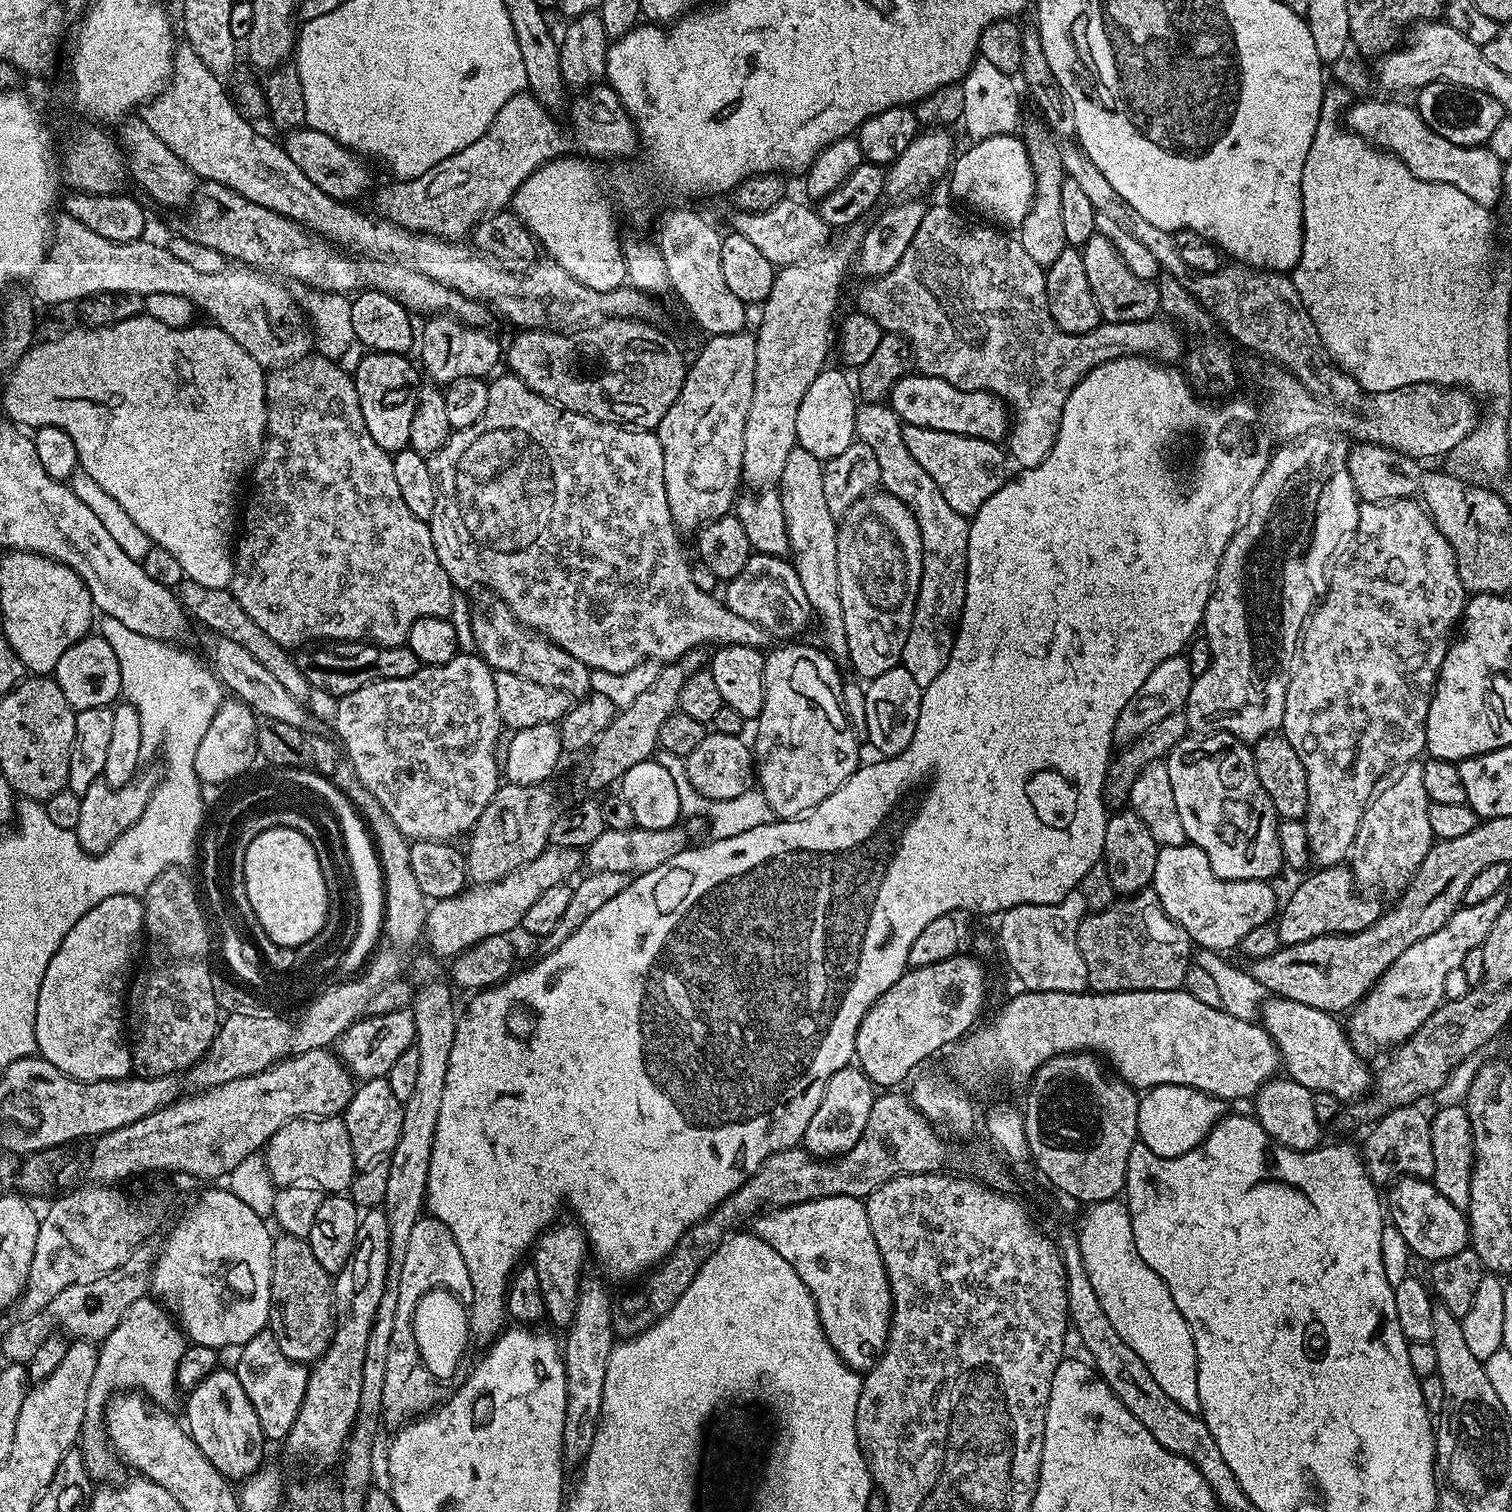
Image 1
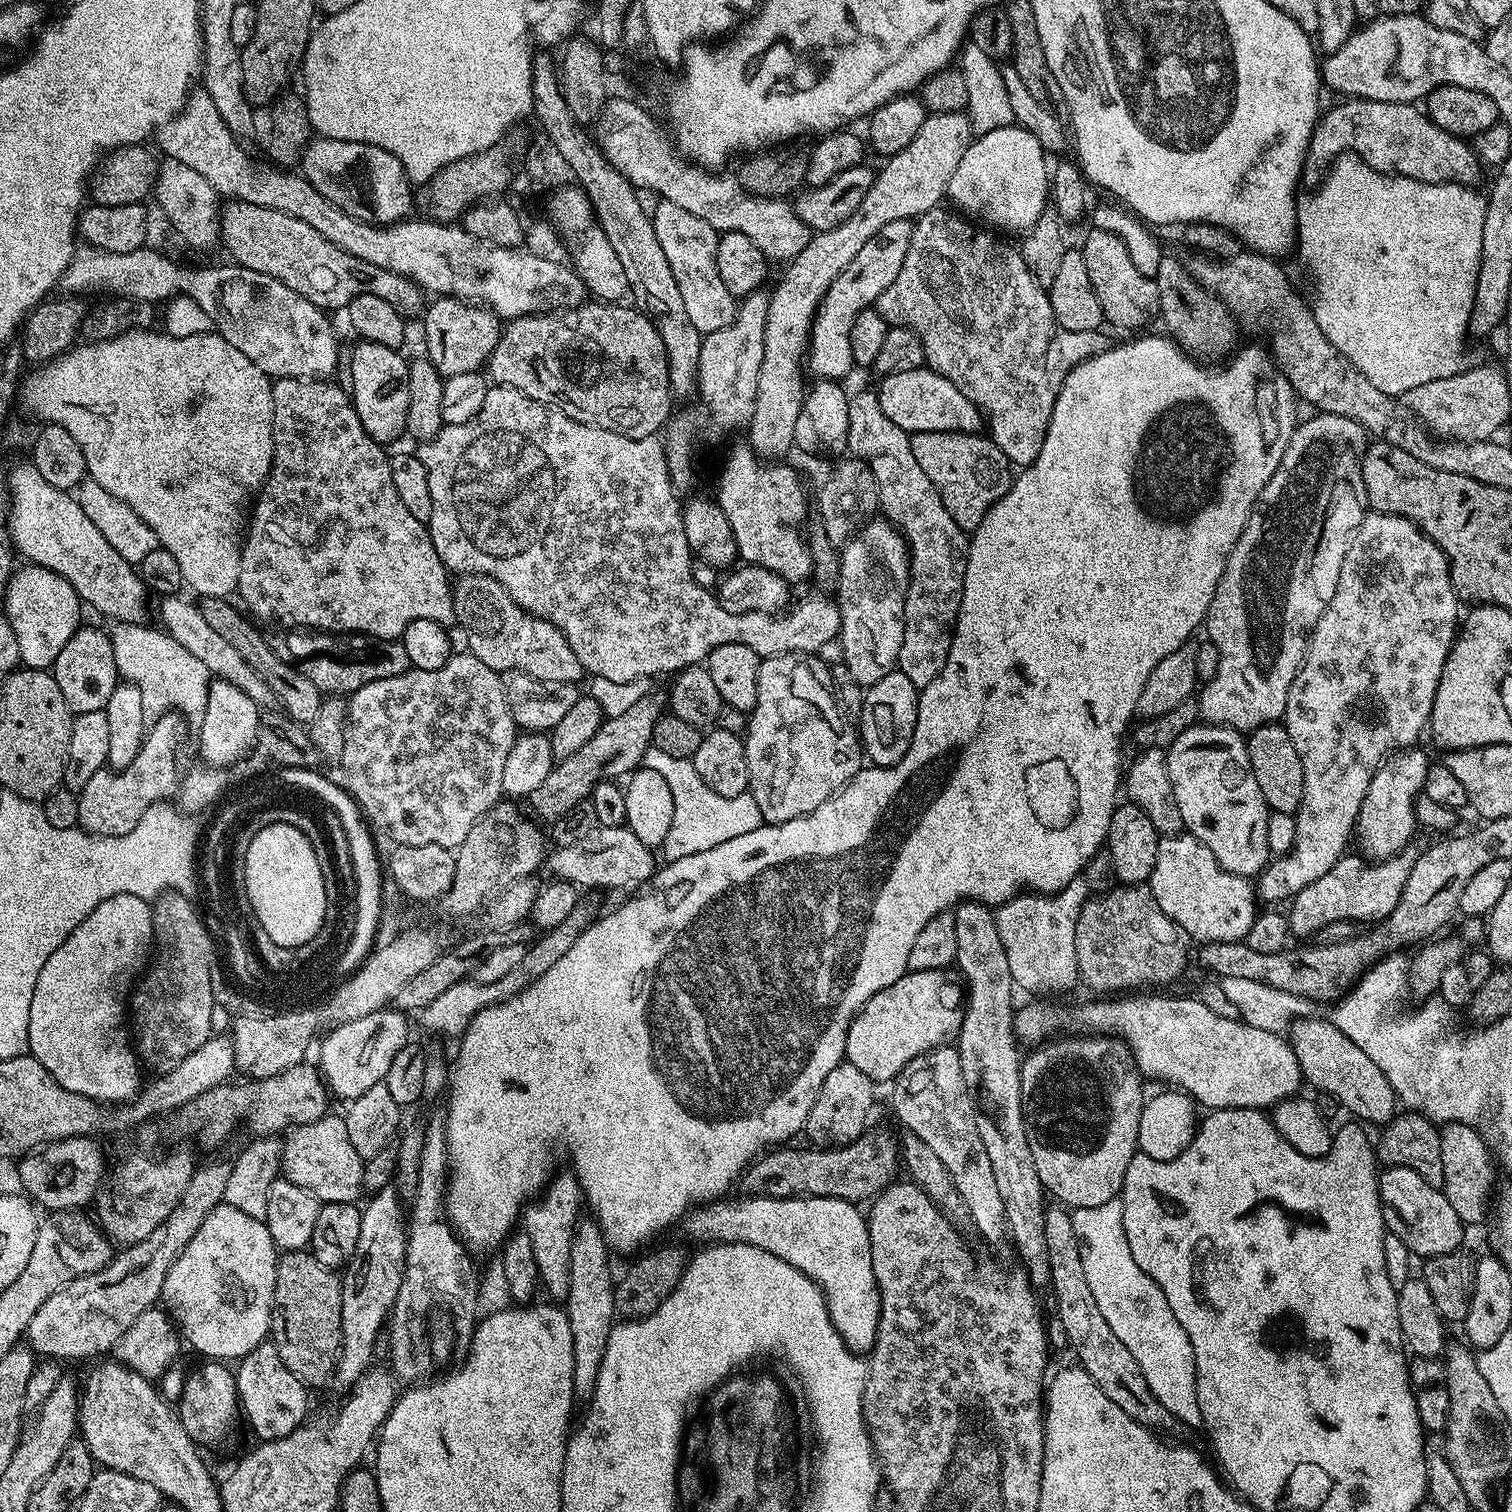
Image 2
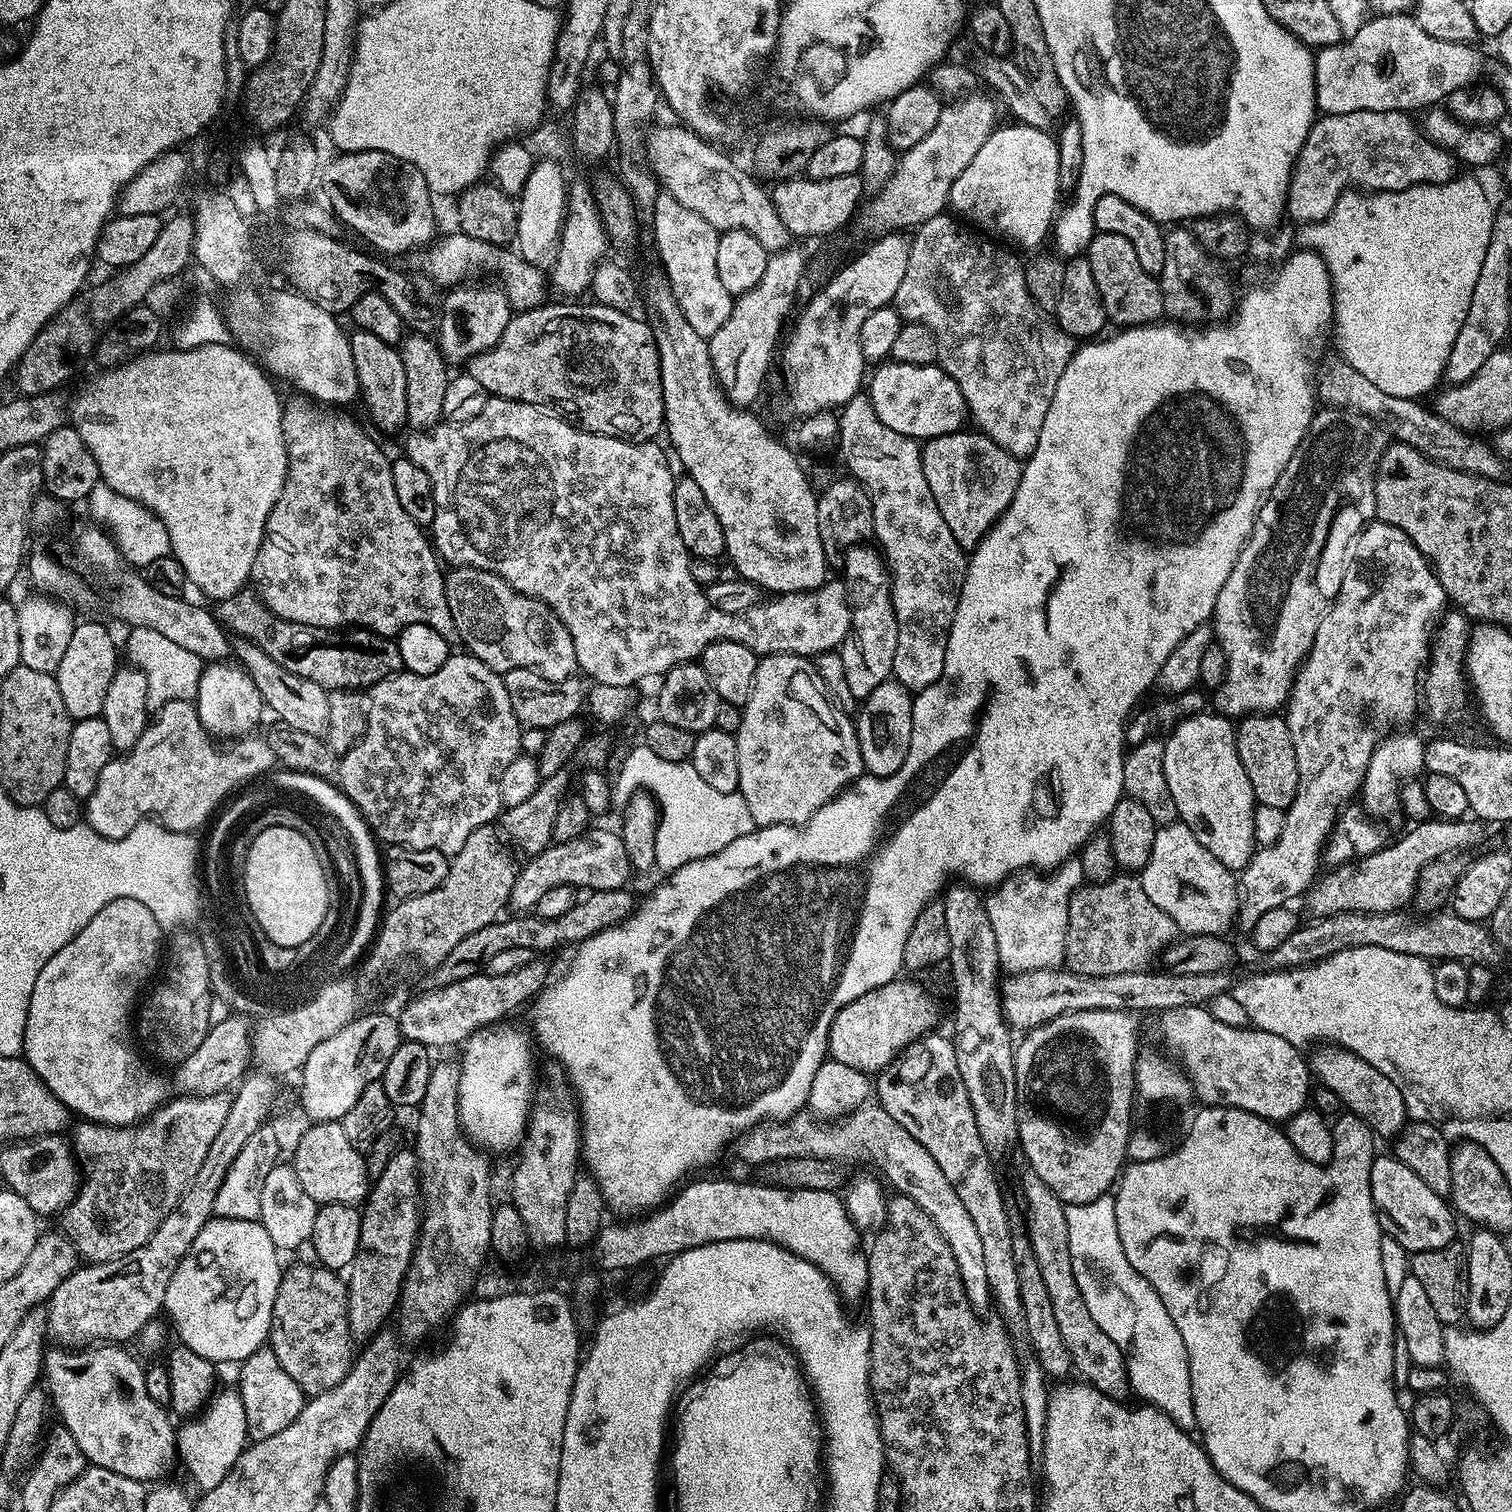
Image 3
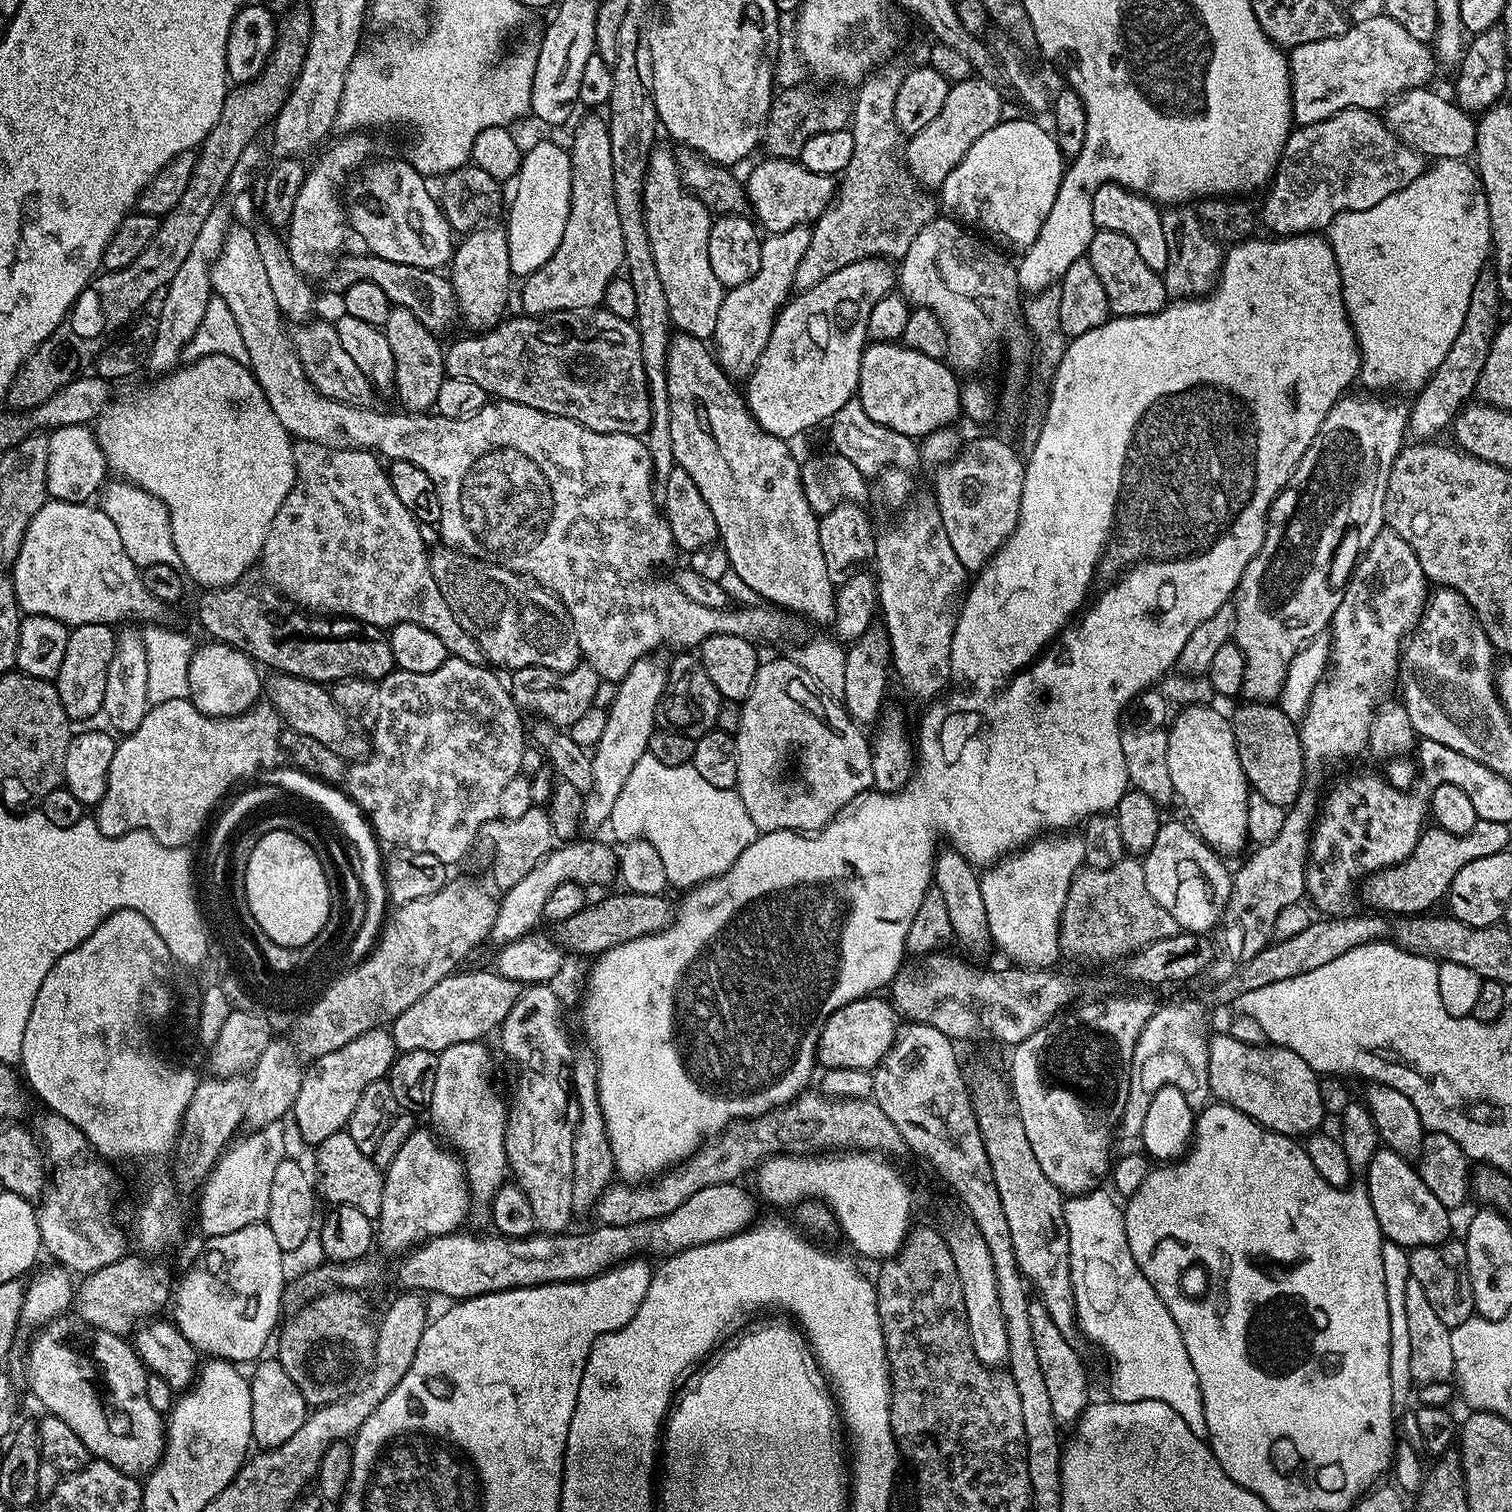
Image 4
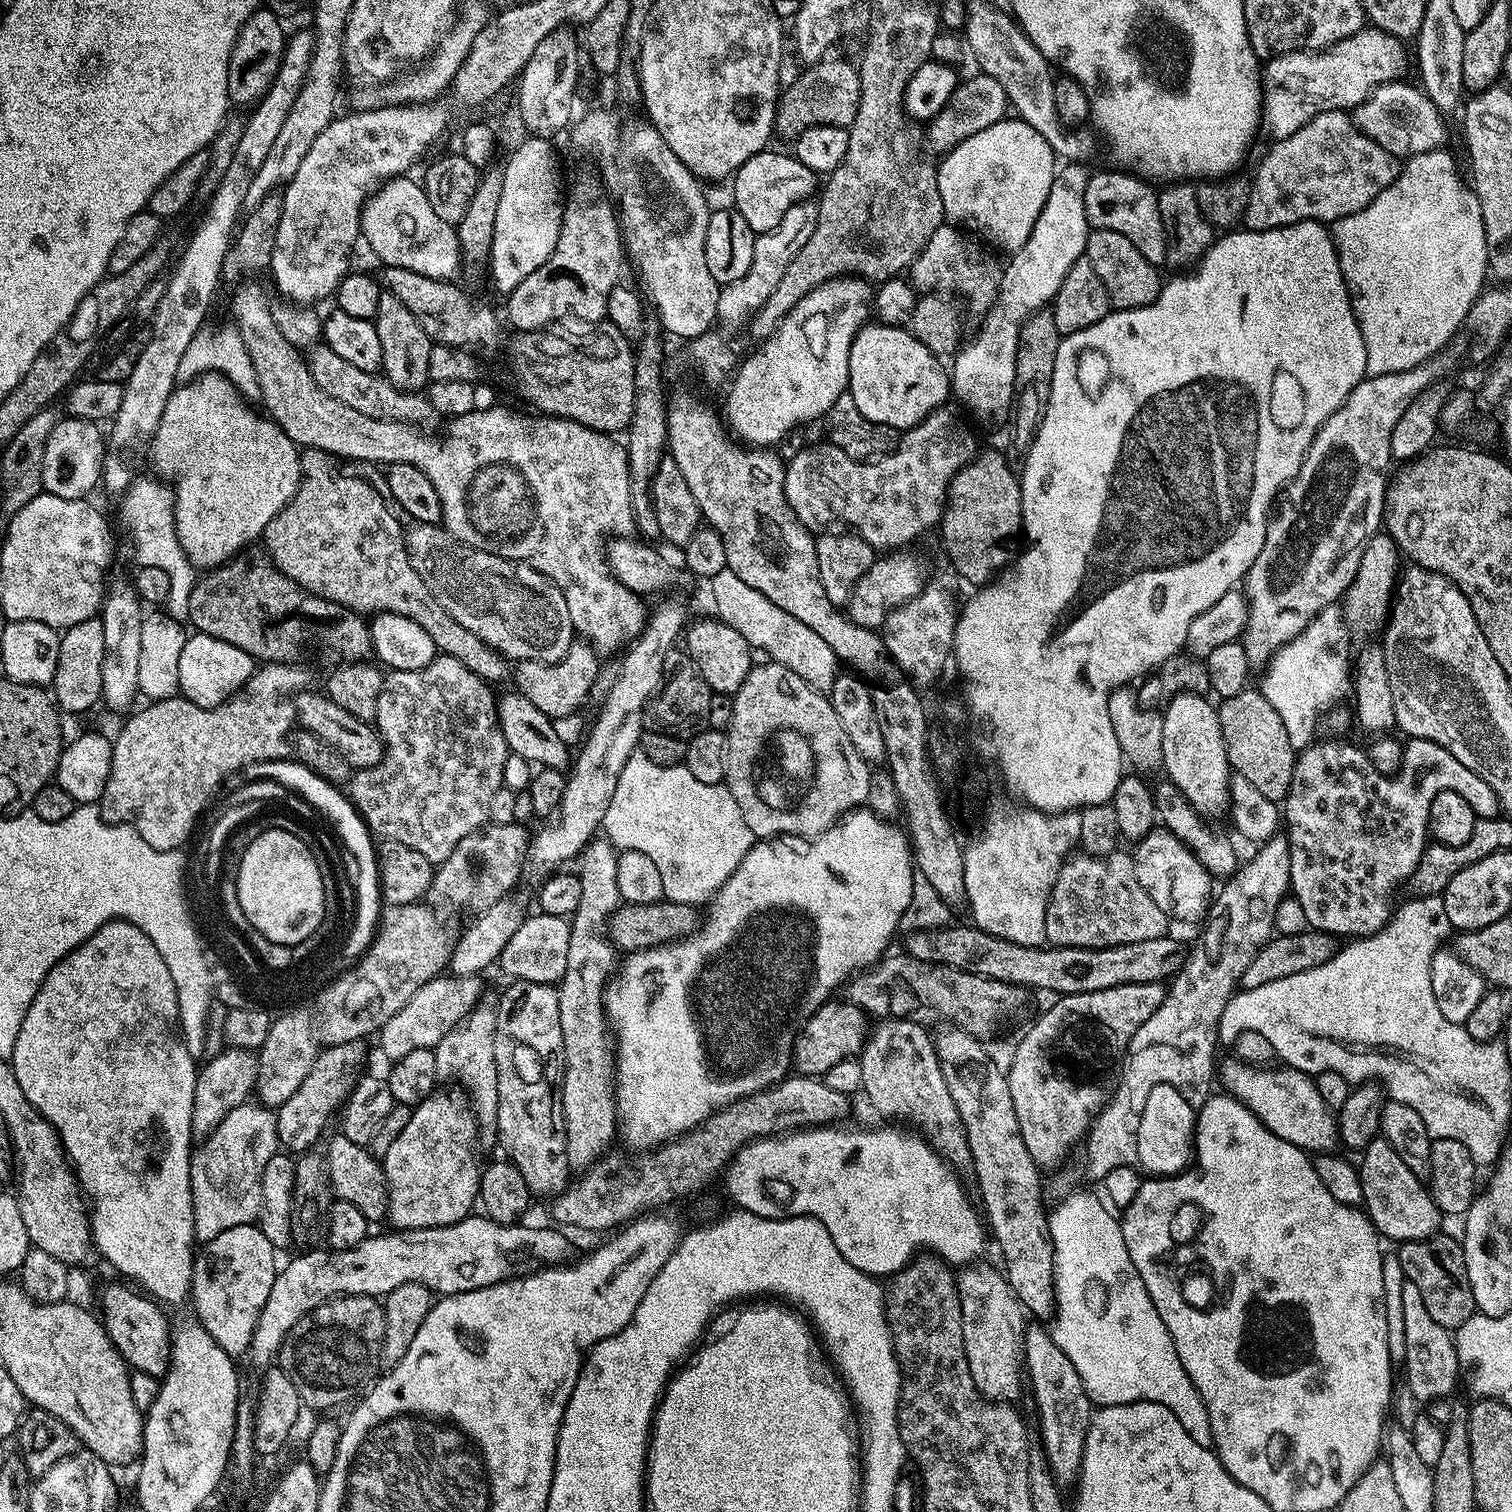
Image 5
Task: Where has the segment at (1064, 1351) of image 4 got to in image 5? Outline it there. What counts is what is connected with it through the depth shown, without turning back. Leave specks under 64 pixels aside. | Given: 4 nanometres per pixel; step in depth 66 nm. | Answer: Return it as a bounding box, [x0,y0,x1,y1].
[1024,1323,1094,1490]

